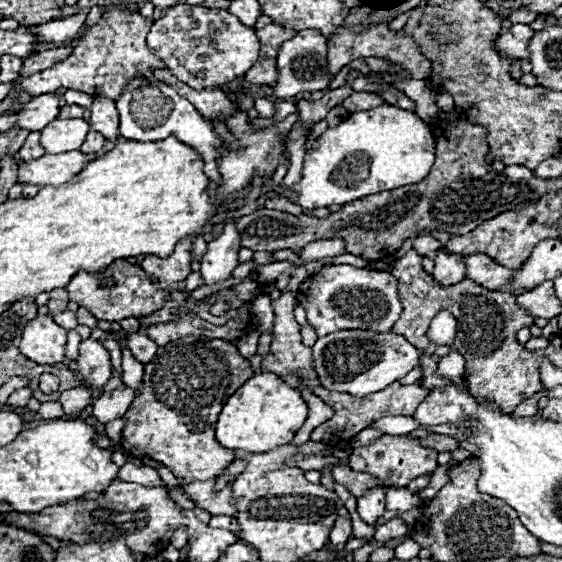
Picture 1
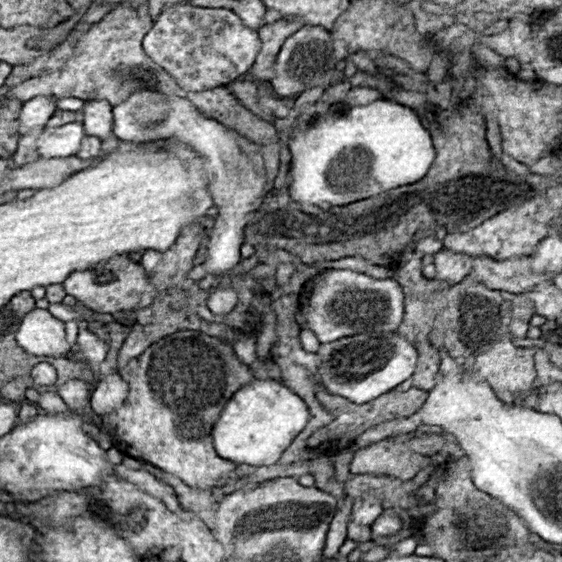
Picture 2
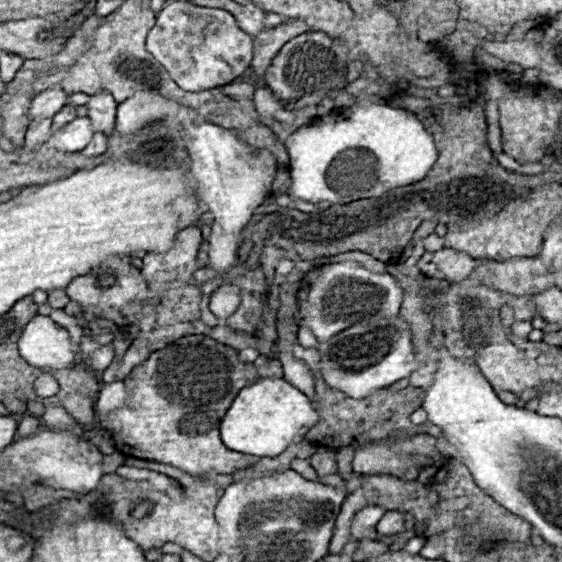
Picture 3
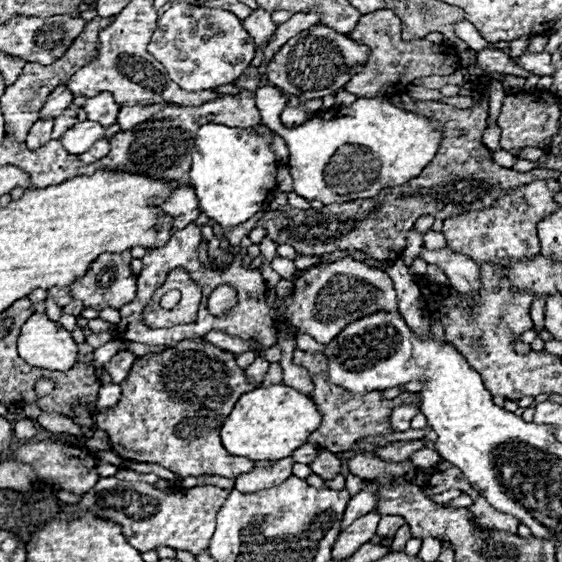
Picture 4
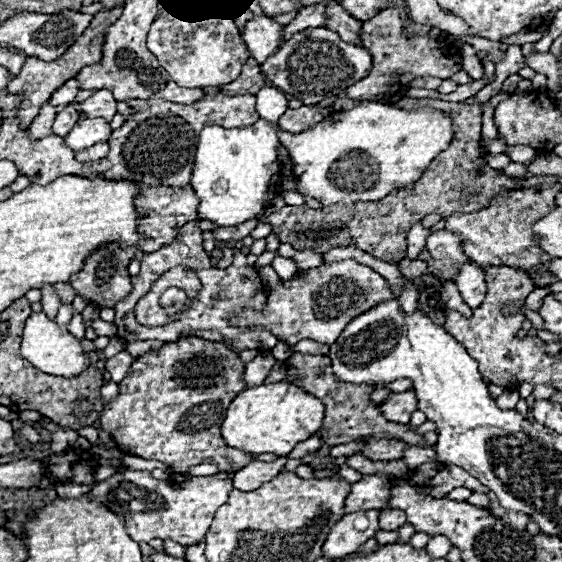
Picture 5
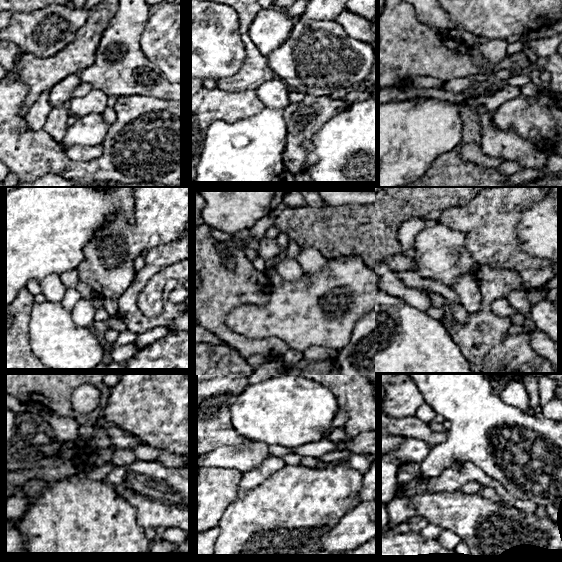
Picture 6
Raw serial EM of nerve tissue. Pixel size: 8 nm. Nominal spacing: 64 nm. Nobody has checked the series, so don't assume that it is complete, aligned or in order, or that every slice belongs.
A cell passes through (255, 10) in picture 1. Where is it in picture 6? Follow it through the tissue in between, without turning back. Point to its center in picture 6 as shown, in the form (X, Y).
(271, 27)

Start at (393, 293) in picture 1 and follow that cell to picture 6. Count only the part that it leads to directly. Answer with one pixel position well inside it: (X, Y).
(319, 311)

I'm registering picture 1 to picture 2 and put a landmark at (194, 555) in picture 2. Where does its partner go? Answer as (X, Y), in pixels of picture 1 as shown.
(199, 543)

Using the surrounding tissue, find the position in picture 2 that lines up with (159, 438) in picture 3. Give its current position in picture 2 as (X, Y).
(154, 439)

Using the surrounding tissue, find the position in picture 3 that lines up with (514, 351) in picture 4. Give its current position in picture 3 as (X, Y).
(511, 341)

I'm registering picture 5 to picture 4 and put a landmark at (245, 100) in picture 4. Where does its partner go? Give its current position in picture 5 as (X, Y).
(243, 101)

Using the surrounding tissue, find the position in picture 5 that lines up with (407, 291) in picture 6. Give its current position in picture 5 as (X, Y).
(413, 294)

